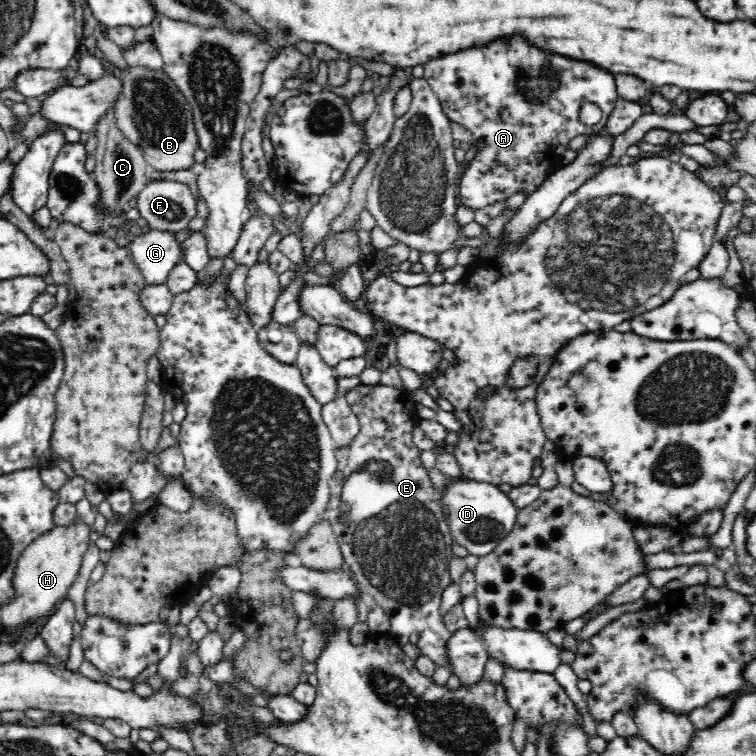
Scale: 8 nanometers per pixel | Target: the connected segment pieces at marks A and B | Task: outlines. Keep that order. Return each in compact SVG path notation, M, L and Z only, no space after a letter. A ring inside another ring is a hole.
M524 34L496 38L480 46L432 57L425 64L423 77L438 96L446 116L470 130L476 138L478 151L474 158L465 163L465 172L459 185L461 204L474 210L495 200L506 200L515 190L526 190L531 194L550 176L550 170L558 170L563 166L560 158L569 140L580 134L594 135L604 131L619 98L615 75L610 71L566 55L546 54L546 49L531 44ZM586 103L595 104L602 111L601 119L592 126L578 120L579 110Z
M126 65L121 70L118 80L120 81L120 92L118 92L118 100L115 104L118 129L126 134L128 140L142 149L142 154L152 169L160 172L189 169L195 163L194 149L197 149L199 144L193 125L192 110L174 81L166 75L163 68L150 69L140 65Z

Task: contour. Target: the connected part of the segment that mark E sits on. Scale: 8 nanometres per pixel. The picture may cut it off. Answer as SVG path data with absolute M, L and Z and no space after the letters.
M360 384L356 386L356 388L349 390L345 394L345 399L350 405L352 412L357 416L357 421L359 422L359 433L352 440L352 443L350 443L349 446L335 450L337 472L329 481L330 500L328 500L328 506L326 506L325 517L329 520L333 531L337 534L337 539L343 556L343 562L348 564L349 570L352 571L358 587L366 597L374 598L377 604L380 605L390 617L391 630L387 634L393 636L396 641L402 645L406 643L408 636L410 636L412 632L417 632L420 635L417 646L420 648L421 654L428 656L428 658L433 660L439 666L450 667L448 642L453 633L451 633L445 627L445 624L440 621L440 611L438 611L438 606L445 588L452 584L452 579L450 579L449 574L449 562L453 557L450 551L453 541L451 540L448 525L446 525L446 521L444 521L444 511L442 510L442 505L440 505L440 502L442 501L440 501L438 490L433 487L430 478L427 475L426 468L423 466L423 462L420 457L421 451L412 441L411 430L414 425L418 425L420 420L416 411L416 404L412 400L412 396L408 390L396 389L395 387L382 384Z

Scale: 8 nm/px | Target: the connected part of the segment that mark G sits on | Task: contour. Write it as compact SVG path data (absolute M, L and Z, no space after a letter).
M144 230L138 236L132 236L126 244L129 259L138 269L139 275L143 278L144 287L165 284L169 270L180 262L183 262L178 251L179 245L173 240L174 233L160 232L159 230Z

